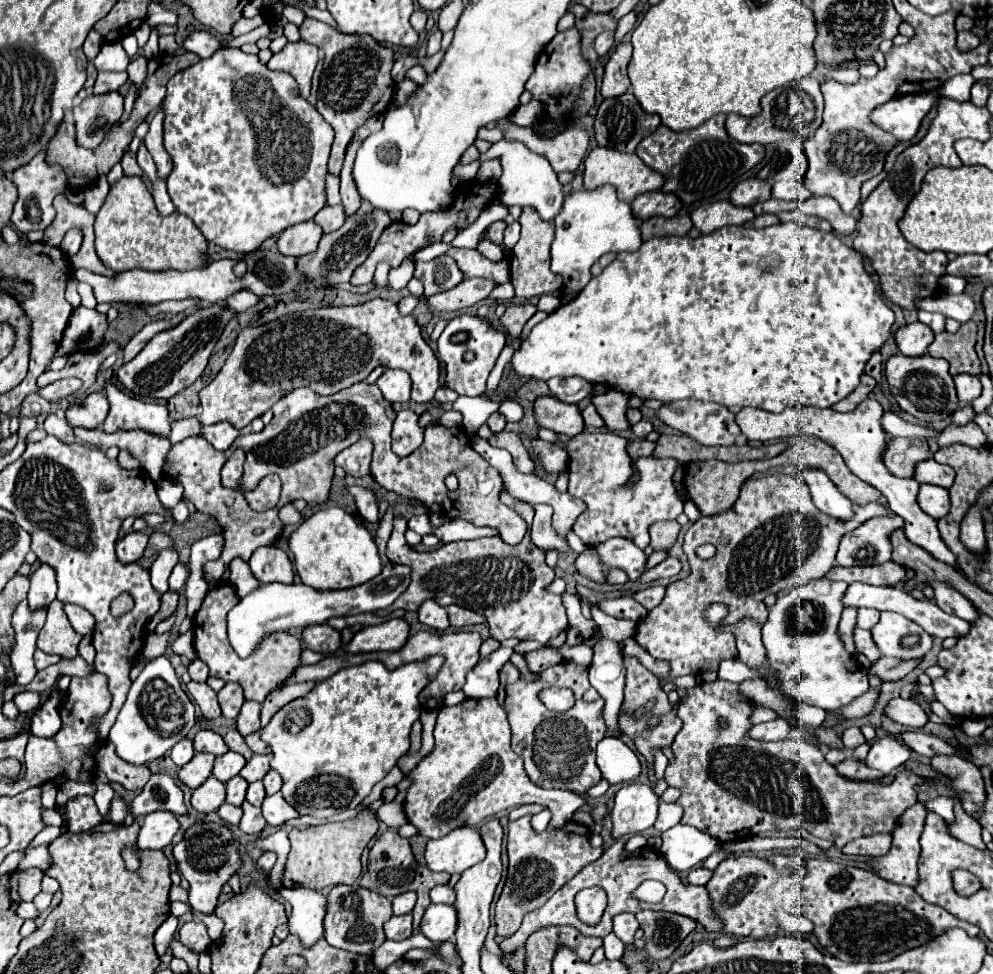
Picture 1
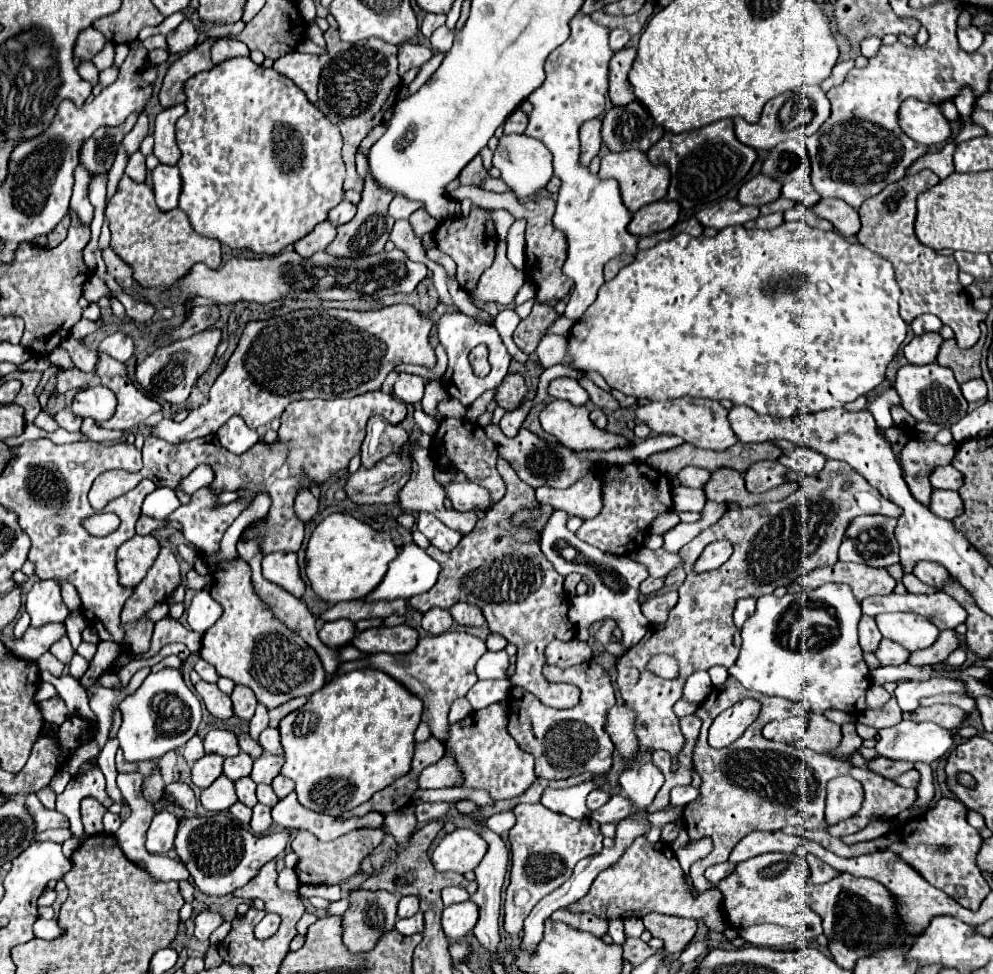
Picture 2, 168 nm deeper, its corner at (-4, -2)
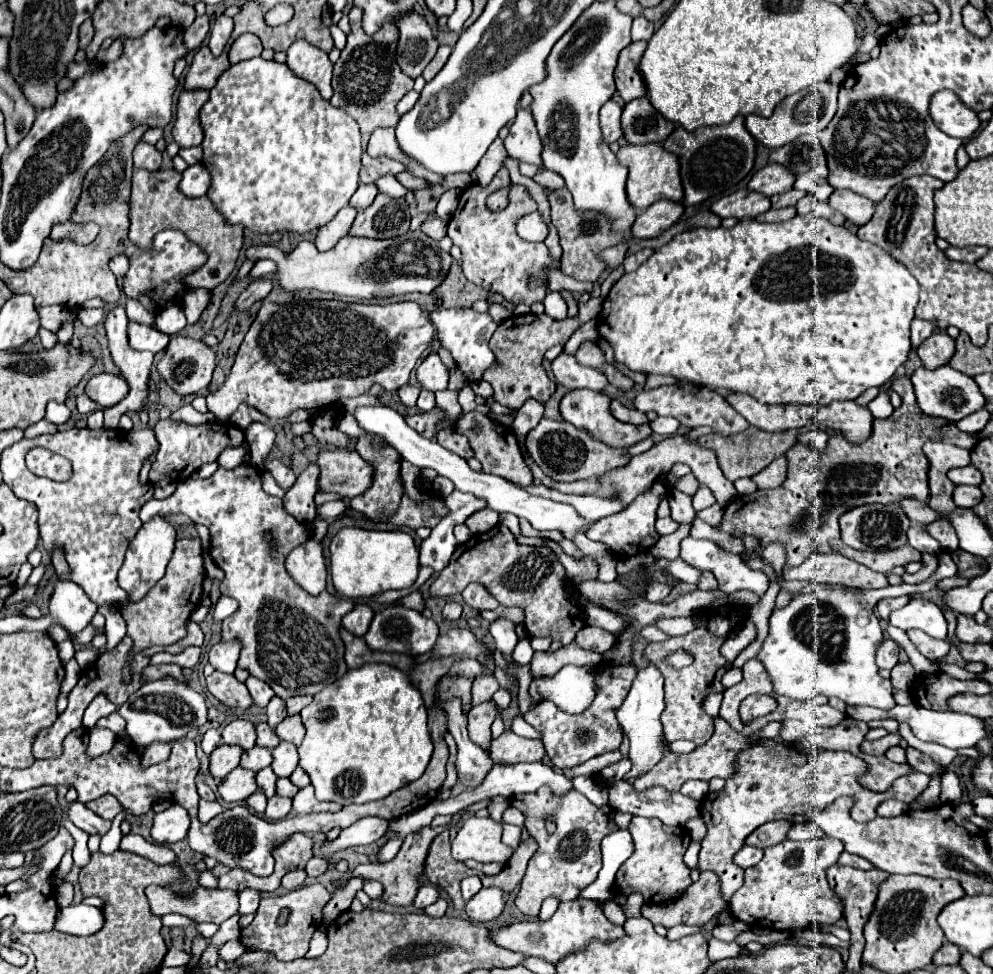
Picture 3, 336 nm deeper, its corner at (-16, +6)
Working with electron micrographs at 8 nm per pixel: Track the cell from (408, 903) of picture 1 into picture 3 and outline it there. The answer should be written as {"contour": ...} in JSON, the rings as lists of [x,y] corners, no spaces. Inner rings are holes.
{"contour":[[[426,884],[426,886],[420,886],[420,890],[418,890],[416,898],[414,898],[414,906],[420,910],[420,908],[426,908],[428,904],[432,904],[436,900],[438,900],[438,890],[434,886]]]}

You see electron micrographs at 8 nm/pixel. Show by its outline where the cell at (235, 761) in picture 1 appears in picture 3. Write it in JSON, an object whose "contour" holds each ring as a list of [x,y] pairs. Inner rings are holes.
{"contour":[[[254,746],[254,748],[246,750],[246,752],[242,752],[240,764],[242,764],[244,768],[252,770],[252,772],[258,772],[258,770],[262,770],[262,768],[266,768],[266,766],[272,764],[272,752],[270,752],[268,748]]]}

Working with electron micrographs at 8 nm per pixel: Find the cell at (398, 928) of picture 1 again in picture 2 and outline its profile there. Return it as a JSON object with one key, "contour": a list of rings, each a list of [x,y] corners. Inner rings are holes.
{"contour":[[[422,912],[414,914],[412,918],[404,918],[404,920],[398,920],[396,922],[396,930],[400,930],[402,934],[416,934],[416,932],[422,932],[424,930],[424,916]]]}

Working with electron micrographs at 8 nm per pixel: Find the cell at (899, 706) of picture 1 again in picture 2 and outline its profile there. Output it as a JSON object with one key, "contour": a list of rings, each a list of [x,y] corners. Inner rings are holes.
{"contour":[[[936,704],[930,708],[920,706],[916,712],[906,712],[904,718],[916,720],[916,722],[936,722],[948,730],[954,730],[954,728],[962,726],[962,722],[966,720],[966,712],[962,708],[956,708],[956,706]]]}

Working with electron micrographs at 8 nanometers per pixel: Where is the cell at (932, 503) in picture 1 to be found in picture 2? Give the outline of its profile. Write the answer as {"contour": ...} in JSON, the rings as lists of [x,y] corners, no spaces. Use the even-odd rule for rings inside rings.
{"contour":[[[934,490],[932,492],[932,502],[930,502],[930,512],[934,512],[940,518],[954,520],[964,512],[964,502],[958,492],[952,490]]]}

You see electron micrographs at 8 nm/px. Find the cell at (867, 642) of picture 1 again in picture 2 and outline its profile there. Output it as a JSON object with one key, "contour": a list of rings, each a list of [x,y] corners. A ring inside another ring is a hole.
{"contour":[[[882,640],[880,648],[876,652],[876,658],[882,662],[882,666],[900,666],[900,664],[908,662],[910,652],[894,640]]]}

